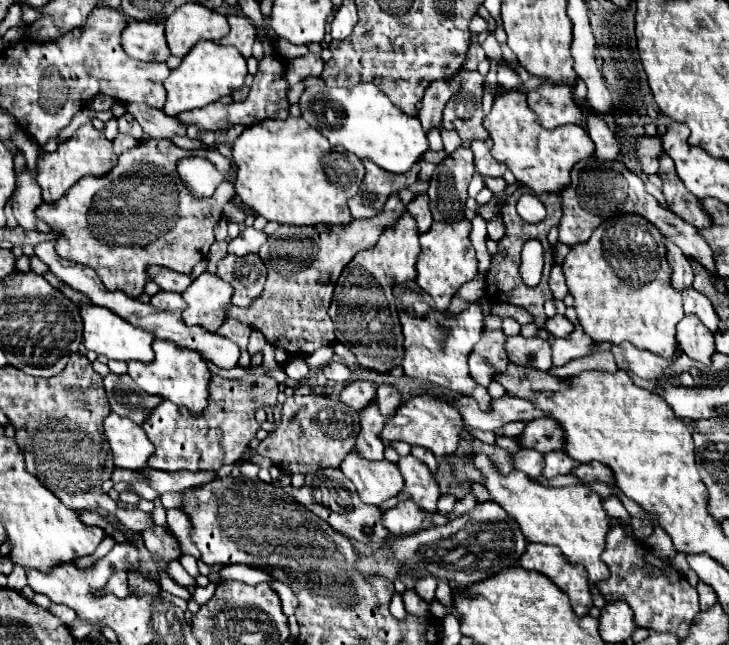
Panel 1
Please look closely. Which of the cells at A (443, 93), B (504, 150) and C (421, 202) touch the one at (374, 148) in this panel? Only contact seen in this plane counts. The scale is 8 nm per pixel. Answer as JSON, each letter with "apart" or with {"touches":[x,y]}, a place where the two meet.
{"A":{"touches":[421,125]},"B":"apart","C":"apart"}

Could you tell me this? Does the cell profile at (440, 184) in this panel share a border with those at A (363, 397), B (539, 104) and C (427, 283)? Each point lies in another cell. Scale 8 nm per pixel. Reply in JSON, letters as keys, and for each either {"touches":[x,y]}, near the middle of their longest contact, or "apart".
{"A":"apart","B":"apart","C":{"touches":[448,222]}}

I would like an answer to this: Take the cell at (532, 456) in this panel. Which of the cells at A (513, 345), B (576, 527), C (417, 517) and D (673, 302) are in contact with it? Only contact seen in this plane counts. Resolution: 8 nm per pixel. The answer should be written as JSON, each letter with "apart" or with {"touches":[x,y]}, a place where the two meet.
{"A":"apart","B":{"touches":[523,473]},"C":"apart","D":"apart"}

